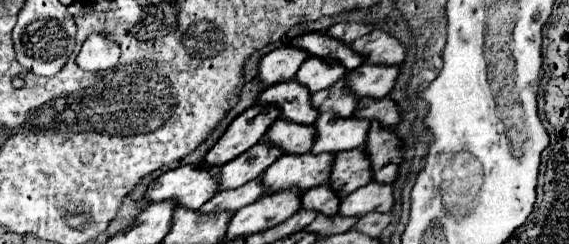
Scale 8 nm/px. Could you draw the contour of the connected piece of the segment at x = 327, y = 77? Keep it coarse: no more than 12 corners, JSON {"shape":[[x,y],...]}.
{"shape":[[309,56],[295,74],[311,94],[333,86],[347,70]]}

